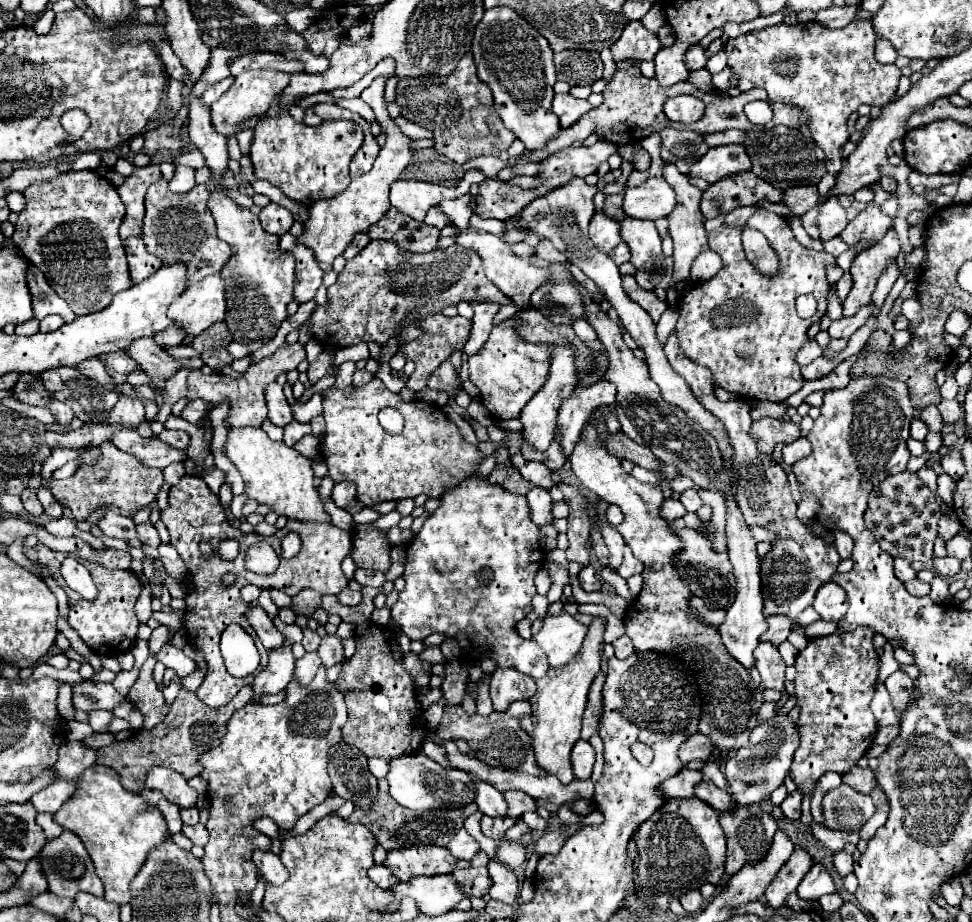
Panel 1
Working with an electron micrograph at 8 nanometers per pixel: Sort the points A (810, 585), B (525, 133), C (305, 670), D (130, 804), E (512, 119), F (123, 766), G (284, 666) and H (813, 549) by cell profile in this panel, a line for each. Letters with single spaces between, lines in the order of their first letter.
A H
B E
C
D
F
G

